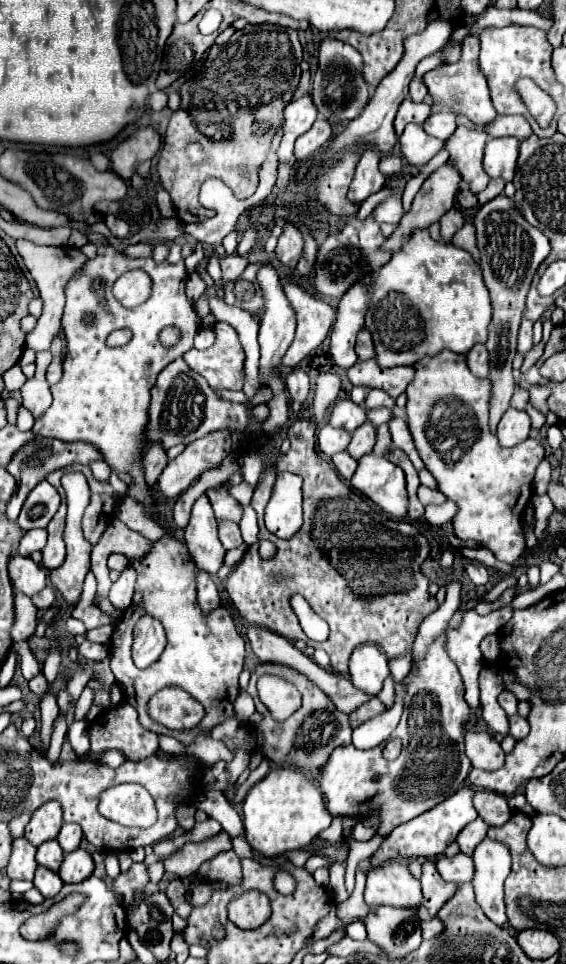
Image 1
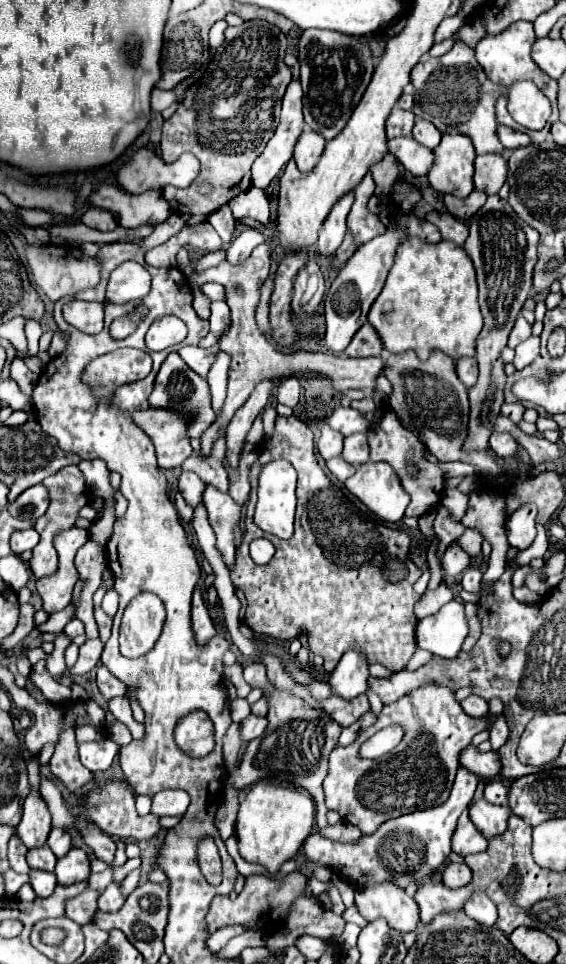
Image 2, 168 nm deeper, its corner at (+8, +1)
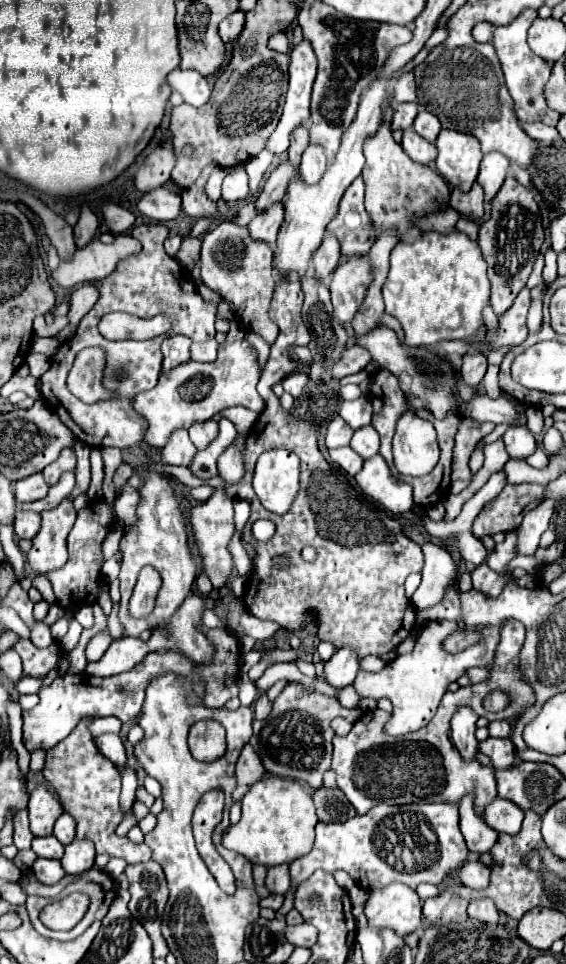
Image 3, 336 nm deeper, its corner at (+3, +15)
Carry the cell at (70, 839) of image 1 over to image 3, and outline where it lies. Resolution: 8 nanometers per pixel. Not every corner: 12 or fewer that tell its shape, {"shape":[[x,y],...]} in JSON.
{"shape":[[62,813],[54,825],[54,835],[62,845],[76,837],[76,821]]}

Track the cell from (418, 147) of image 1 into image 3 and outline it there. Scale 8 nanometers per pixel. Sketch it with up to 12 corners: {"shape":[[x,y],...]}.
{"shape":[[406,129],[402,147],[410,159],[430,165],[436,145]]}

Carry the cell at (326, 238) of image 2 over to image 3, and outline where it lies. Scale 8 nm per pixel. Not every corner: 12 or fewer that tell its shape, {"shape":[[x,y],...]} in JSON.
{"shape":[[326,233],[312,257],[314,275],[330,277],[338,267],[338,239]]}

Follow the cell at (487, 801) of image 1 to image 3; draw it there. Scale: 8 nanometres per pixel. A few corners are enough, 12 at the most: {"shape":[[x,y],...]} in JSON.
{"shape":[[496,797],[482,817],[498,833],[520,831],[524,811]]}

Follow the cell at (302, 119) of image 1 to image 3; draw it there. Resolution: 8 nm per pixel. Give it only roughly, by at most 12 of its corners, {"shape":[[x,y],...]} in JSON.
{"shape":[[308,41],[290,53],[284,113],[266,147],[276,157],[310,119],[316,55]]}

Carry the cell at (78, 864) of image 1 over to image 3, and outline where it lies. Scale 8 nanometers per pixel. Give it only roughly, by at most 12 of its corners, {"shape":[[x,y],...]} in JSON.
{"shape":[[94,843],[66,845],[62,867],[80,875],[94,865]]}

